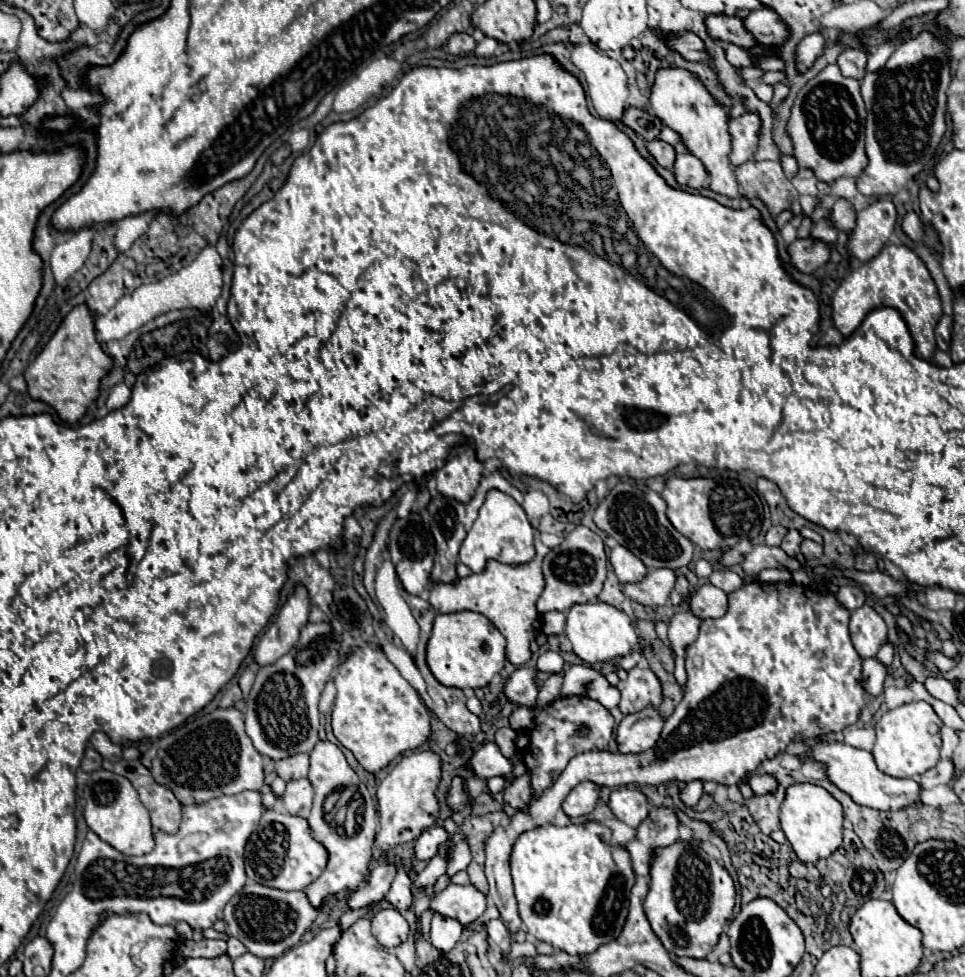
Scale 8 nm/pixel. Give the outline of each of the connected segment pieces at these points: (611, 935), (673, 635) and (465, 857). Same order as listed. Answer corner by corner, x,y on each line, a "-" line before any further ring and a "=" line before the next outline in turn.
600,822
568,824
568,826
538,826
522,832
514,842
510,868
516,888
520,918
534,938
560,948
568,954
590,954
598,946
614,940
628,916
628,896
634,886
634,870
628,850
612,844
612,832
=
690,612
674,614
674,618
670,620
668,640
670,640
670,646
672,646
674,654
676,654
676,670
674,670
674,676
676,676
676,680
678,680
678,684
682,688
686,686
686,670
684,670
686,648
696,640
698,626
700,626
700,618
692,616
=
456,844
456,850
452,854
452,860
448,862
448,874
456,874
460,870
466,870
468,864
472,860
472,852
470,852
470,846
468,844

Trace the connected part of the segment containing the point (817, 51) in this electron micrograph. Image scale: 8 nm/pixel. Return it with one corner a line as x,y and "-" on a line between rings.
826,32
808,34
798,42
798,46
796,46
796,70
798,70
798,74
804,74
806,70
810,70
814,66
816,58
820,58
824,54
826,42
828,42

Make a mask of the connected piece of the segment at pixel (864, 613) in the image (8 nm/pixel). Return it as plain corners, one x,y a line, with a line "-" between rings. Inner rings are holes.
864,604
850,616
850,636
862,658
874,658
888,642
888,626
872,606

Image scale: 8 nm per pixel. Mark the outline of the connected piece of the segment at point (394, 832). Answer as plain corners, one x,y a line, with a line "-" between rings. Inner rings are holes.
412,752
400,758
400,762
388,772
378,786
378,812
380,830
376,834
378,850
394,850
422,834
422,830
434,826
438,818
438,800
434,790
440,780
440,758
434,752

